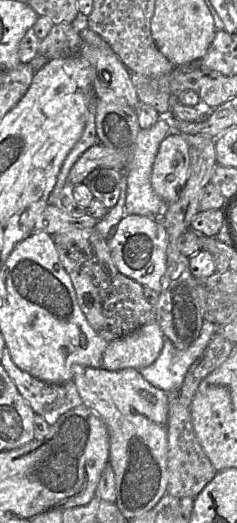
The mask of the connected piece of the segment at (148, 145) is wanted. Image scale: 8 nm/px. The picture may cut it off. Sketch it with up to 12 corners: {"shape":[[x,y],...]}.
{"shape":[[169,125],[140,129],[125,168],[126,214],[159,220],[167,205],[151,173]]}

